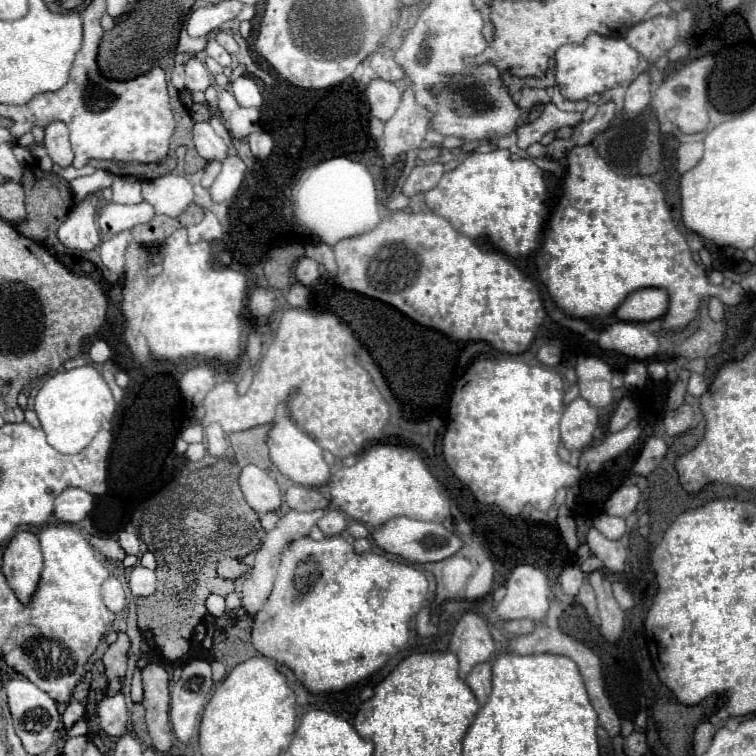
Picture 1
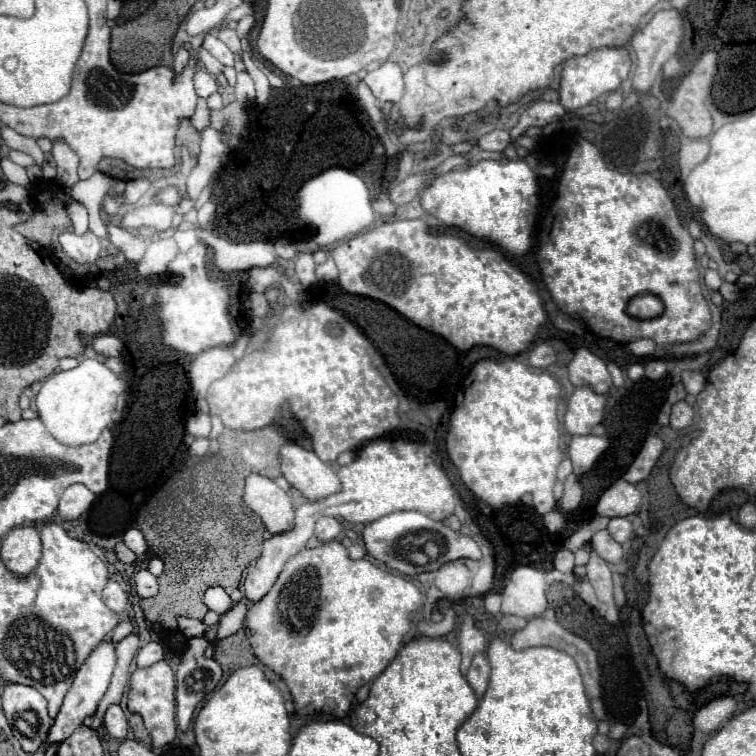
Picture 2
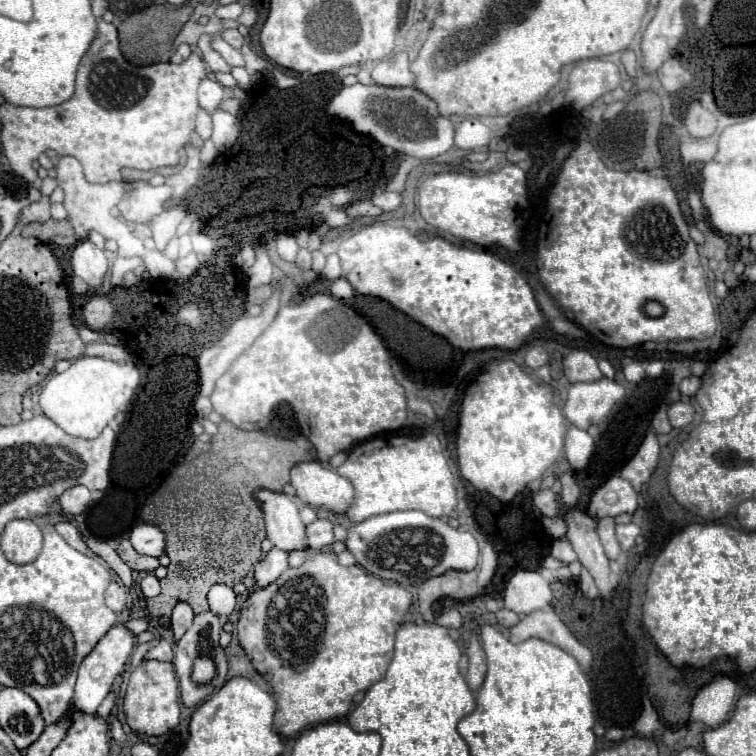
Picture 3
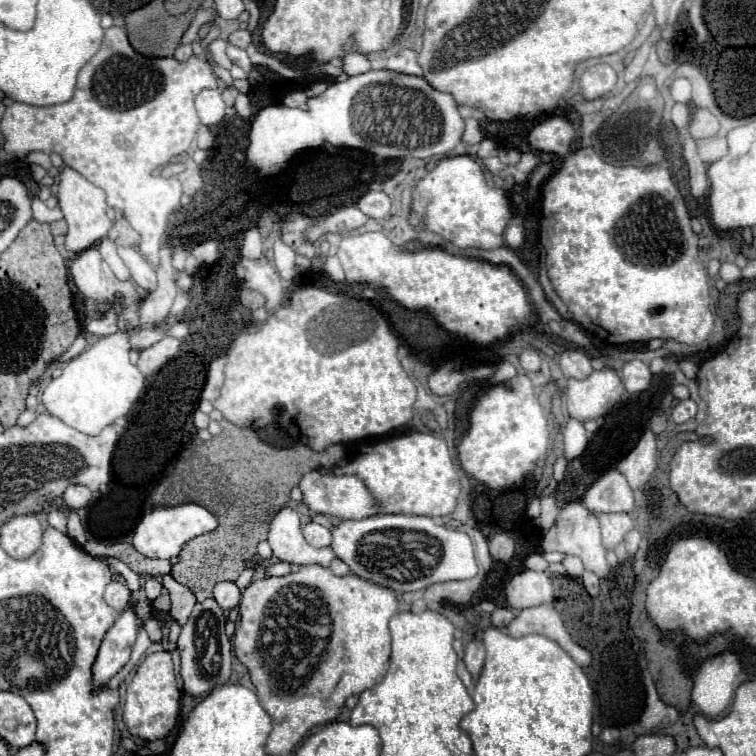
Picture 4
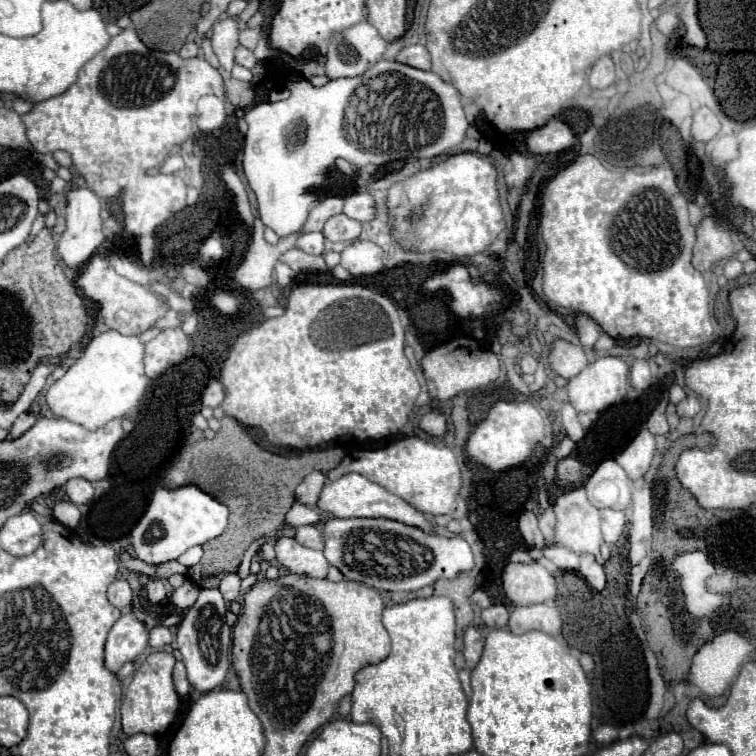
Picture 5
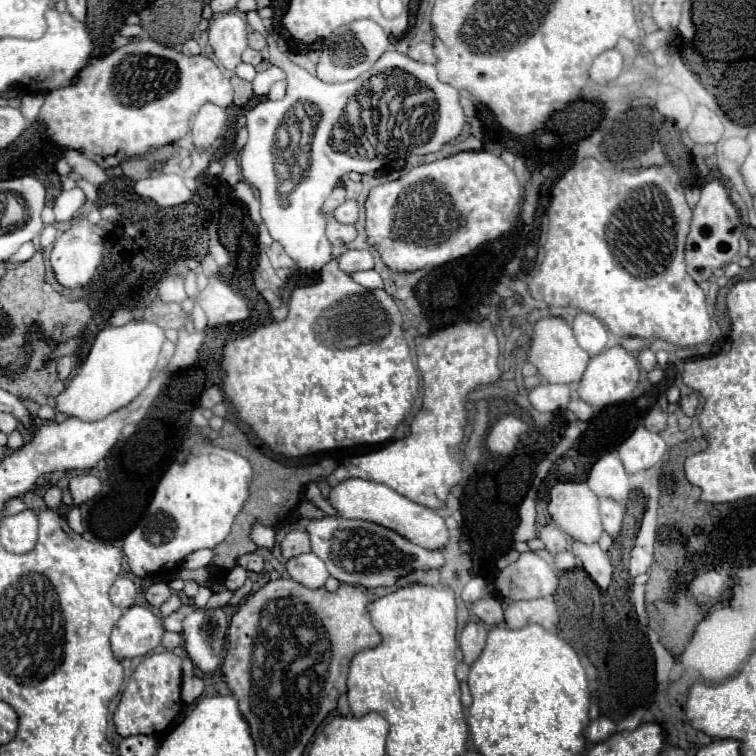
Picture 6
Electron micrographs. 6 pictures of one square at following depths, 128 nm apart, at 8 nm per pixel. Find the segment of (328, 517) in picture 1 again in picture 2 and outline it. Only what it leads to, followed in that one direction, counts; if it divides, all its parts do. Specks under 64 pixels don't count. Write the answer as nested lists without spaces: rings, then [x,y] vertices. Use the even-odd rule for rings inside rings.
[[[320,518],[316,522],[316,536],[320,542],[330,542],[330,540],[336,540],[340,534],[342,534],[342,522],[336,520],[336,518]]]

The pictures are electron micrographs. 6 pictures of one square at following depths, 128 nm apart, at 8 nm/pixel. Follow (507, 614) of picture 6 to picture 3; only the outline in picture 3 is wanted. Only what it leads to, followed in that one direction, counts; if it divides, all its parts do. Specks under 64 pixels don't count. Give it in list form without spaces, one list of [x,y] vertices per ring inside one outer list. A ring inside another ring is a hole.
[[[552,608],[530,612],[516,626],[510,628],[512,642],[524,642],[528,638],[542,638],[548,640],[550,644],[564,648],[568,654],[572,654],[578,660],[584,672],[588,672],[592,666],[592,652],[570,634],[568,626],[556,616]]]

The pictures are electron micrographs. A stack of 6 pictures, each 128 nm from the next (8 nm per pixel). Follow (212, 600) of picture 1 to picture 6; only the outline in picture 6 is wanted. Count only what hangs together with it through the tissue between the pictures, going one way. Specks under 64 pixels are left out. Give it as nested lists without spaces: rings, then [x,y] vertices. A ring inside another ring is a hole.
[[[234,566],[234,568],[228,572],[228,576],[226,576],[226,588],[234,592],[234,590],[238,590],[238,588],[244,586],[246,578],[248,578],[248,572],[246,572],[244,568],[240,568],[240,566]]]

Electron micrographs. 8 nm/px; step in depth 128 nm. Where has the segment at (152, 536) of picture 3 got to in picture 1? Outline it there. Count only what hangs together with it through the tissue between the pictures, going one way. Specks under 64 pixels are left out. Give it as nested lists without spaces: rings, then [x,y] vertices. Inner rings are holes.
[[[122,530],[118,542],[126,550],[126,554],[138,554],[140,552],[140,538],[132,530]]]

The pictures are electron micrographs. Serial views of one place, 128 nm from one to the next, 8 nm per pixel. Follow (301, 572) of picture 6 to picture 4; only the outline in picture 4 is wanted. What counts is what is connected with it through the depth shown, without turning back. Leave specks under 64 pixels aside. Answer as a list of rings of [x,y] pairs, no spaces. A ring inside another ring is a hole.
[[[282,508],[276,514],[276,518],[270,524],[268,544],[274,556],[288,564],[298,564],[298,566],[320,564],[326,568],[334,558],[332,548],[308,546],[300,530],[300,518],[292,508]]]

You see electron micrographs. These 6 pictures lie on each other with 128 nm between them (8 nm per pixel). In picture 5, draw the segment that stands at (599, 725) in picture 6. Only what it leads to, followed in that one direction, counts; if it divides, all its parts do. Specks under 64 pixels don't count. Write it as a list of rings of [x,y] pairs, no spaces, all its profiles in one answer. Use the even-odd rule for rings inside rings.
[[[602,724],[602,726],[598,726],[594,730],[594,740],[602,742],[602,744],[610,744],[616,738],[618,738],[618,730],[614,726],[610,726],[610,724]]]

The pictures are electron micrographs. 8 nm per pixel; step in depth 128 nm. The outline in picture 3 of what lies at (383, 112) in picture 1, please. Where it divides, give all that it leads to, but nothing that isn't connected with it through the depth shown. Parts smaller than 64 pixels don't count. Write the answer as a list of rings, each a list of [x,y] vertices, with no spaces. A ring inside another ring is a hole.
[[[400,52],[400,54],[394,54],[392,58],[378,62],[372,68],[372,80],[384,86],[414,86],[416,78],[410,70],[408,54]]]

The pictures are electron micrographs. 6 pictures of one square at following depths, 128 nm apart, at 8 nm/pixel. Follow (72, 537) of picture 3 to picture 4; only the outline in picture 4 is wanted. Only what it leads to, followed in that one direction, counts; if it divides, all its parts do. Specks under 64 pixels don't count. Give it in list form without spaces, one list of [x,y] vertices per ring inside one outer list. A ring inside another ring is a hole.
[[[50,510],[48,512],[48,524],[60,532],[66,532],[66,514],[60,510]],[[106,557],[106,562],[119,574],[122,574],[130,586],[130,592],[132,592],[132,600],[130,600],[130,606],[134,606],[138,602],[138,594],[140,594],[140,578],[128,568],[124,566],[122,562],[118,562],[118,559],[112,557]]]

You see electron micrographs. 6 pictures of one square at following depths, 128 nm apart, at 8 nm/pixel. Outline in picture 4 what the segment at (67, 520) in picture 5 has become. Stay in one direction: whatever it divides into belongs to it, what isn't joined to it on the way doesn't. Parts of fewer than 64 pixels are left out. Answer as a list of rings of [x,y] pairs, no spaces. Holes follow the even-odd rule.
[[[70,510],[70,514],[68,514],[68,536],[72,536],[80,546],[84,546],[84,542],[86,542],[86,530],[82,528],[80,516],[74,510]]]

